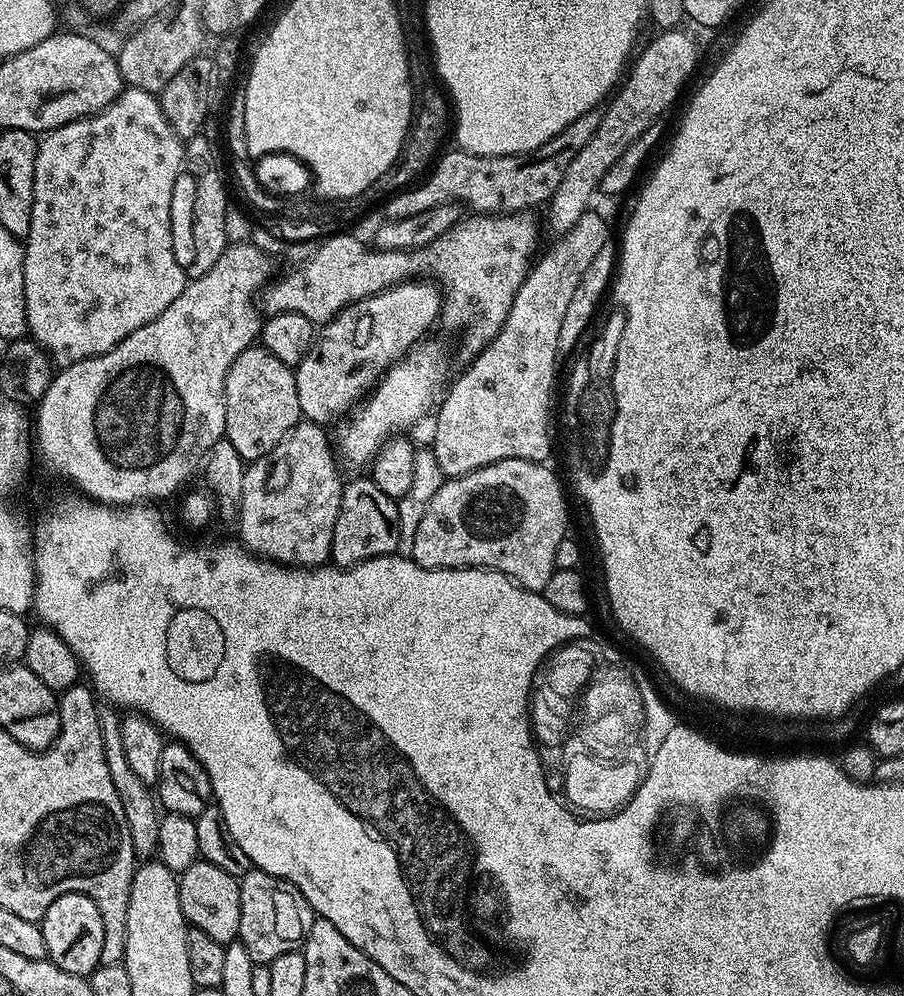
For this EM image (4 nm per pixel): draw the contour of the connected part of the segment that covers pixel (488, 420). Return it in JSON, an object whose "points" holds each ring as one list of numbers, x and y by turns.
{"points":[[595,210,584,212,582,218,578,218,578,222,574,222,574,226,557,239,560,241,529,269,500,333,482,351,475,353,473,360,476,361,457,380,455,377,451,381,435,413,436,433,430,445,430,451,445,477,465,476,499,460,544,462,549,459,547,456,552,452,552,391,556,388,556,359,562,356,558,350,562,318,566,318,566,309,582,274,609,239,607,222]]}

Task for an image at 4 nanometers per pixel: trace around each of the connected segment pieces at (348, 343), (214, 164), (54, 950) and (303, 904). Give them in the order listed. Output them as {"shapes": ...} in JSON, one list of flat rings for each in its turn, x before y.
{"shapes":[[[413,278,406,280,402,284,393,284,392,287,382,290,377,296,371,296,365,300,354,302,350,306,346,306,340,311,333,320,329,320,327,324,319,329,318,335,313,339,311,348,308,353,302,358,300,364,295,365,294,371,296,374,296,385,298,386,298,402,300,403,300,410,305,421,321,426,331,425,333,422,339,421,341,418,347,417,367,397,370,389,379,381,380,377,392,367,396,361,402,359,403,356,408,355,417,344,425,339,424,336,428,332,428,327,431,326,435,320,439,321,442,316,442,293,435,283,429,282,424,278]],[[197,134,184,144,186,172,192,175,196,185,192,188,192,265,186,268,187,275,195,278,206,274,218,258,228,249,229,239,226,234,226,214,230,210,228,204,228,188,224,185,224,172,220,169,220,160,216,157,216,148,204,137]],[[77,892,62,894,62,898,50,902,50,910,46,910,39,925,42,938,46,938,48,959,66,970,66,974,91,977,92,971,104,959,104,923,96,903]],[[249,870,245,876,239,877,239,882,242,914,238,940,246,946,246,954,250,954,253,965,269,965,274,958,297,951,310,934,314,919,304,895,290,881,259,870]]]}

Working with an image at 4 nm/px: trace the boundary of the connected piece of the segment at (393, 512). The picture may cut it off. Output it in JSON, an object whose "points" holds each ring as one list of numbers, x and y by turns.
{"points":[[371,478,347,481,340,499,338,522,334,522,331,563,338,568,353,568,379,556,390,556,396,552,400,541,397,501,391,500]]}

